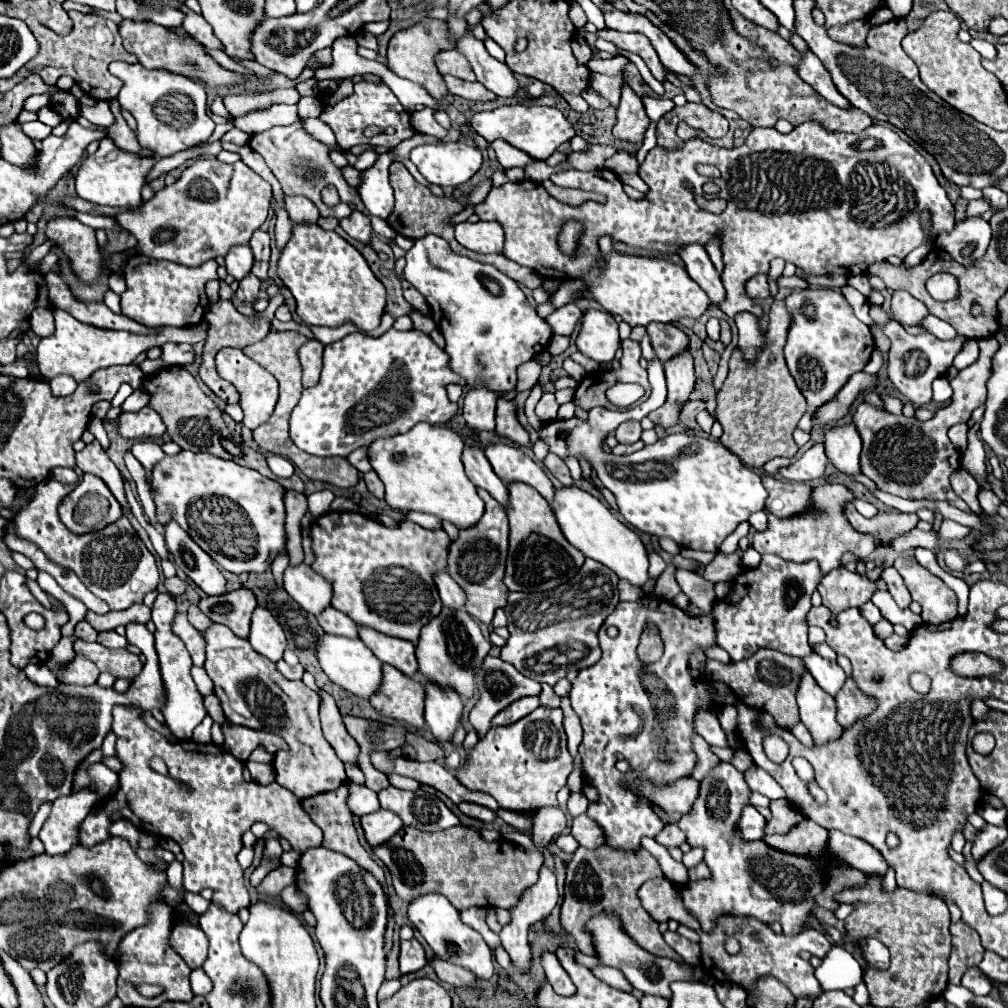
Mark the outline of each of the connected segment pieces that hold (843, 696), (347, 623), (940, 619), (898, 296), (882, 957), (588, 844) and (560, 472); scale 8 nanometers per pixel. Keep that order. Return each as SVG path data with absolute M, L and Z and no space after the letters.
M846 679L844 687L836 693L836 721L846 727L854 723L858 717L866 717L872 713L876 703L868 699L852 679Z
M326 607L316 619L318 619L320 627L322 627L326 633L344 635L344 637L358 637L356 623L354 623L348 615L344 615L342 611L338 611L338 609L334 609L334 607Z
M900 557L894 567L902 575L912 599L922 605L924 623L940 625L956 617L956 593L940 577L934 577L914 557Z
M908 291L892 293L892 311L902 325L918 325L928 315L926 305L916 297L908 295Z
M866 939L862 943L862 949L864 949L864 957L874 967L880 967L882 969L882 967L888 967L890 965L890 953L888 953L888 949L878 939Z
M586 813L572 821L572 831L570 833L586 849L596 849L604 843L604 831L600 831L600 827L596 827L596 823L592 823L592 819L588 819Z
M548 453L546 455L546 459L544 459L544 467L562 483L562 485L572 485L574 481L572 481L572 477L570 477L570 471L568 471L568 467L564 465L564 461L558 457L558 455L552 455L552 453Z

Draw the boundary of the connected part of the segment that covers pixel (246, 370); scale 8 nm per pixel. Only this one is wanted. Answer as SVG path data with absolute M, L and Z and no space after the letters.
M222 349L216 355L216 369L226 381L236 385L236 389L240 393L240 405L244 409L244 421L242 423L248 429L256 429L258 425L266 423L274 411L276 401L278 401L278 383L272 377L272 373L268 373L256 361L248 359L240 349Z

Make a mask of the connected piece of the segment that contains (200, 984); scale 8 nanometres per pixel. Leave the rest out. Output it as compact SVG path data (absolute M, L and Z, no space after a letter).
M194 969L190 973L190 983L192 983L192 993L194 995L206 995L212 989L212 981L202 969Z

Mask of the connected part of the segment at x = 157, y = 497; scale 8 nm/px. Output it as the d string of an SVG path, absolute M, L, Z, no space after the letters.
M180 451L178 455L164 455L162 461L158 461L154 467L152 467L152 499L156 503L156 523L160 527L164 527L170 519L174 519L184 531L188 531L188 535L196 541L198 547L202 547L216 563L220 563L226 571L230 573L264 573L270 563L274 561L274 557L284 549L286 545L286 533L284 533L284 519L286 519L286 511L284 511L284 503L282 503L282 485L260 475L258 471L252 471L252 469L246 469L246 467L240 467L236 465L234 461L222 461L222 459L216 459L214 455L210 453L192 453L192 451Z

